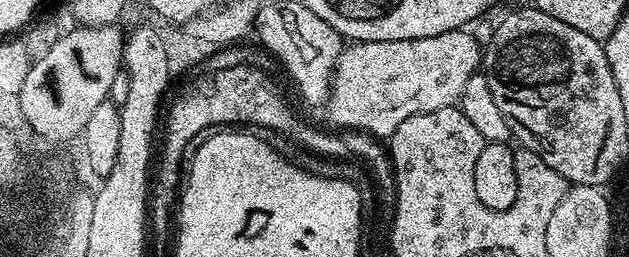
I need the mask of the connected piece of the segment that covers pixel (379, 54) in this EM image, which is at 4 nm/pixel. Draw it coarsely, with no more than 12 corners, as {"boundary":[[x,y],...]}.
{"boundary":[[469,30],[350,43],[329,120],[374,138],[454,107],[482,64]]}

